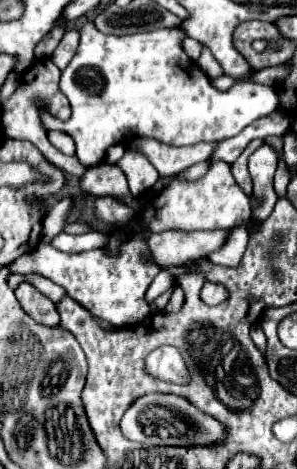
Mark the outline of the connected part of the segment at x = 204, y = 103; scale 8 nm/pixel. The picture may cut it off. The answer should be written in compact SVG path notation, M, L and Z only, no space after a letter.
M91 22L81 28L81 42L77 54L71 64L61 72L61 92L71 102L71 118L61 122L49 114L43 116L43 126L47 130L61 130L75 140L77 158L85 168L97 166L105 160L105 154L115 144L127 144L133 138L157 138L171 146L189 146L197 142L213 142L227 140L237 136L245 126L255 122L257 118L269 116L277 110L277 94L271 86L253 84L253 82L237 82L233 88L221 92L217 90L209 76L191 62L191 58L183 52L181 40L185 32L181 28L167 30L151 30L141 34L127 36L107 36L95 30Z

